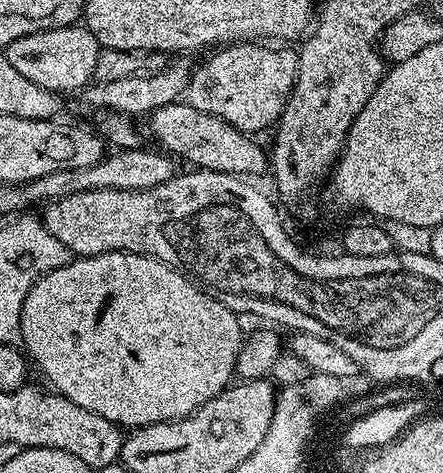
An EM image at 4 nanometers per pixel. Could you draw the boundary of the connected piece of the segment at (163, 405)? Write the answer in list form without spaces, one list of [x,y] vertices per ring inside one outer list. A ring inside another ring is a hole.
[[[109,251],[103,255],[71,258],[63,267],[52,269],[47,275],[42,275],[35,281],[28,297],[24,297],[20,341],[33,366],[37,370],[38,367],[42,370],[43,377],[47,379],[45,382],[58,394],[92,413],[100,413],[100,417],[108,417],[108,421],[123,428],[137,429],[147,427],[149,423],[170,423],[173,419],[182,419],[226,390],[231,382],[230,377],[235,374],[238,352],[242,350],[244,342],[244,332],[242,333],[242,327],[238,322],[239,316],[229,311],[226,304],[221,303],[219,299],[214,298],[167,263],[161,263],[159,259],[149,259],[146,255],[133,255],[127,251]]]

